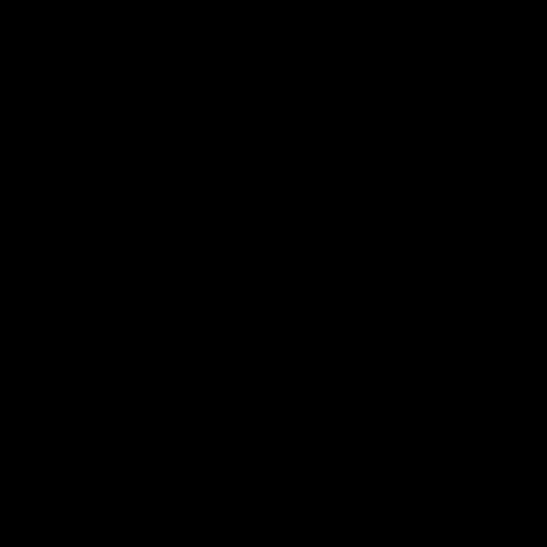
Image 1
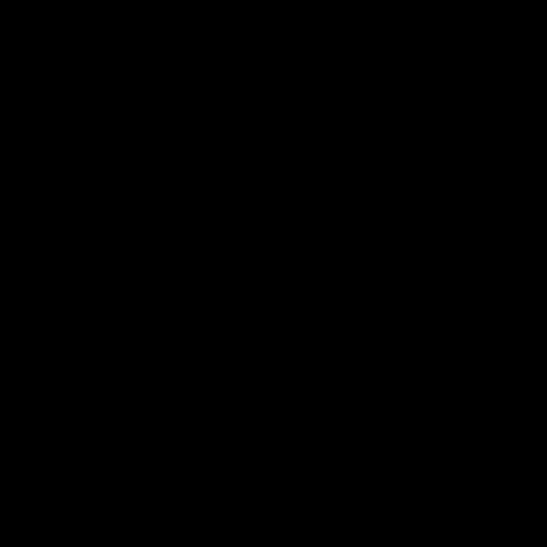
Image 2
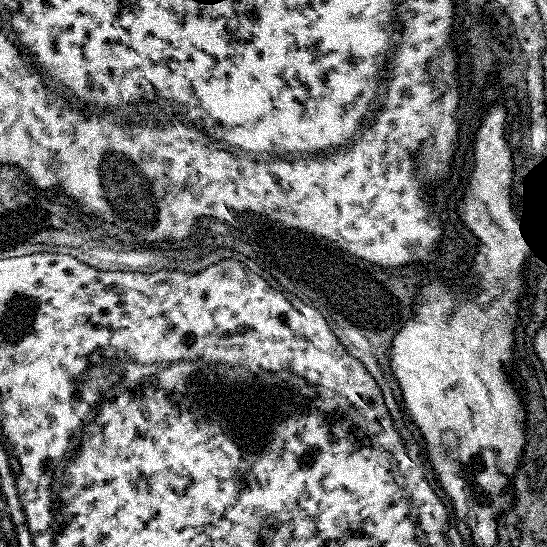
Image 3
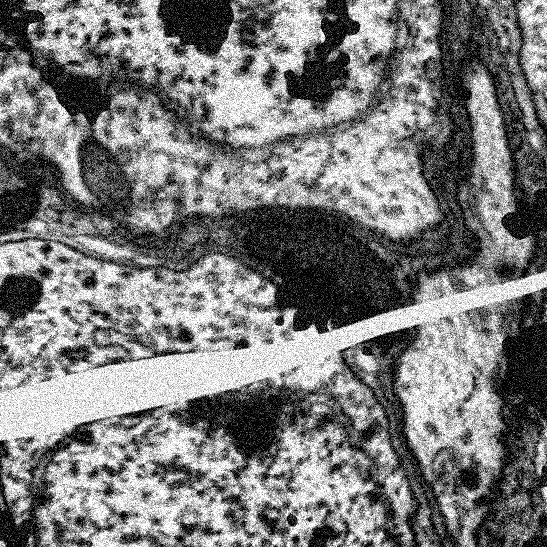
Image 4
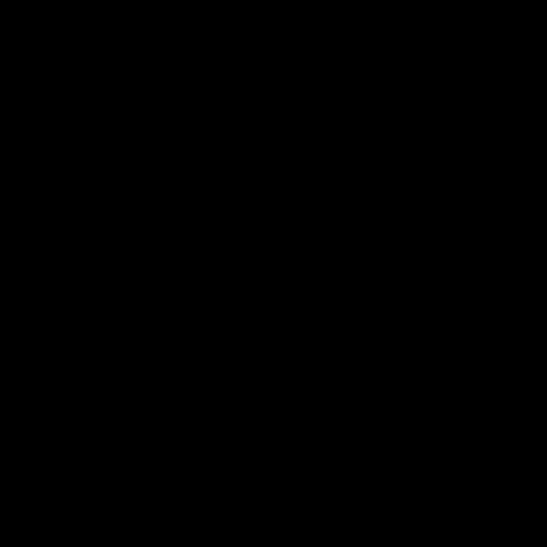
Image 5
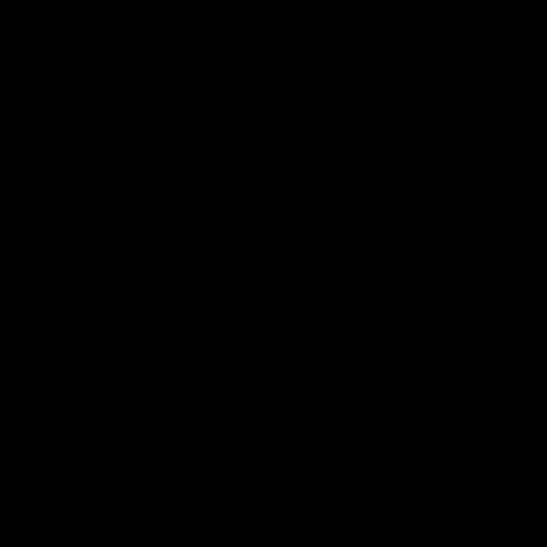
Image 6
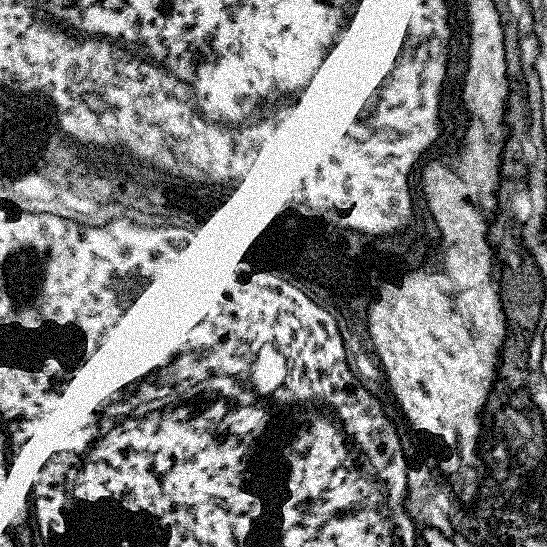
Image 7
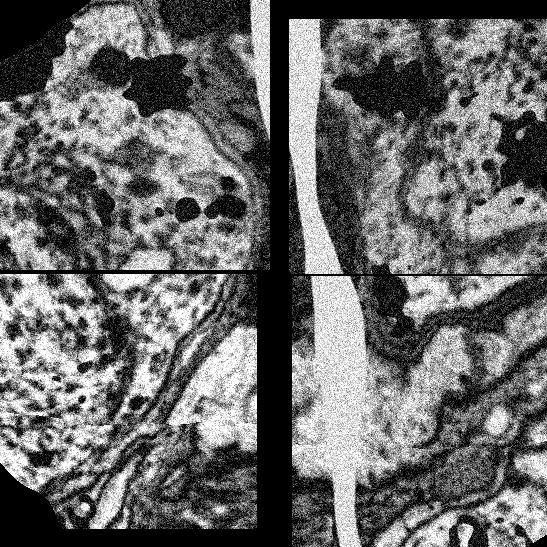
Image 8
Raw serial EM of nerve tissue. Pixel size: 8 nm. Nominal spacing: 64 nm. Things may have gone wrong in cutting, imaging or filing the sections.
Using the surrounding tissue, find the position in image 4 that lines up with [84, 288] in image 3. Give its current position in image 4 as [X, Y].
[78, 278]

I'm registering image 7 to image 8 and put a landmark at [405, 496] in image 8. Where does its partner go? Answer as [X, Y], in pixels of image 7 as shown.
[507, 358]

